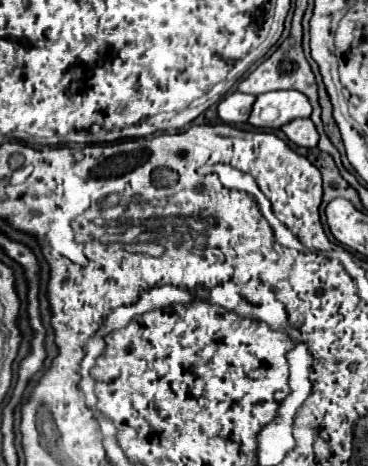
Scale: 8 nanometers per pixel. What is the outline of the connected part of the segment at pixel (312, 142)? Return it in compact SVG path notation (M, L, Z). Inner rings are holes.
M295 119L281 127L281 131L287 135L287 139L299 147L317 147L319 133L311 119Z

